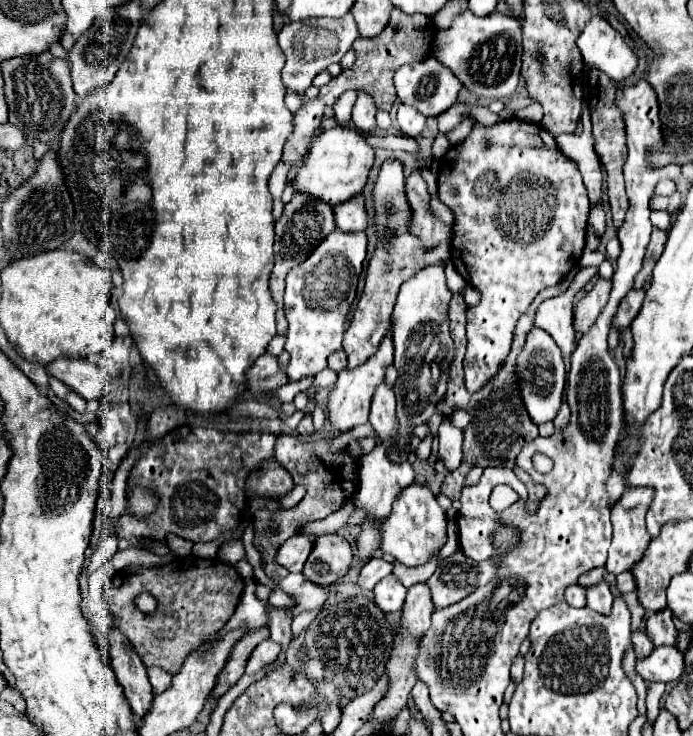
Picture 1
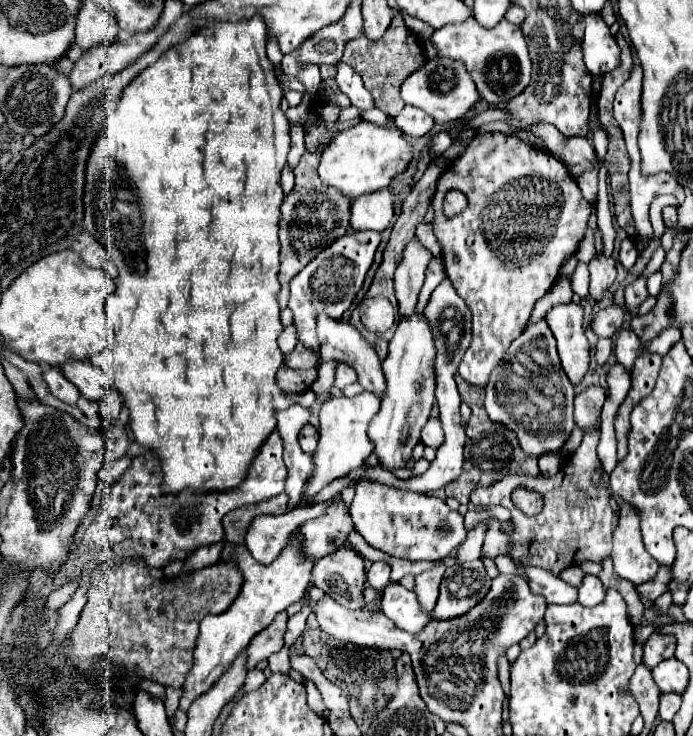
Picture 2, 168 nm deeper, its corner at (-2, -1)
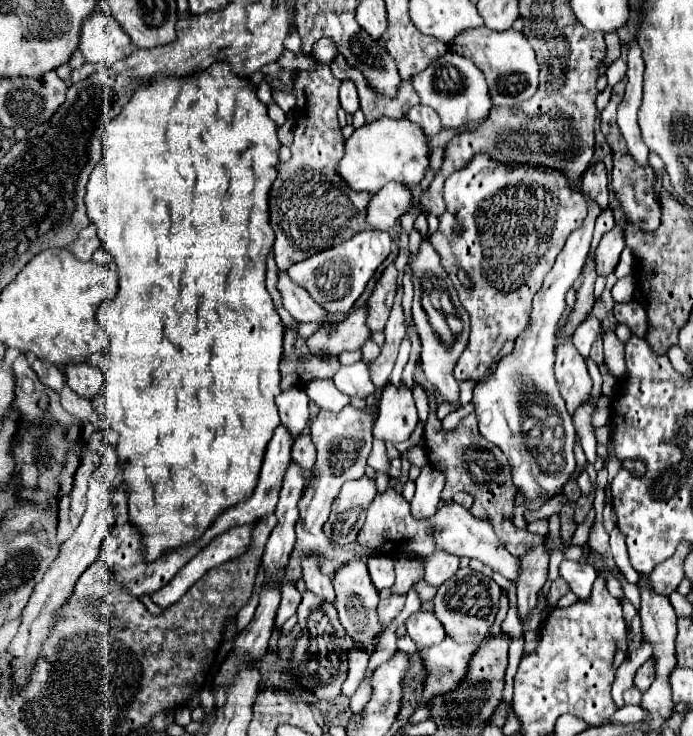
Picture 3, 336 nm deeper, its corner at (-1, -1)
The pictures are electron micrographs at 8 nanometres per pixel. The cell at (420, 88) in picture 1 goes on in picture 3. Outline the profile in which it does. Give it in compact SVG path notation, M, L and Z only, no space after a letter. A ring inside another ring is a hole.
M447 51L443 57L431 63L423 73L413 75L411 83L421 99L421 105L433 107L439 113L443 129L461 129L465 125L479 123L489 115L491 99L485 77L467 57Z

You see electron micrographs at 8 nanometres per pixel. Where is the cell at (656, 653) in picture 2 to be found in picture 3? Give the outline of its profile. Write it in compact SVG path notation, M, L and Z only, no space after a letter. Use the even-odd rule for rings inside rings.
M647 659L639 669L637 669L637 675L635 675L635 685L645 691L655 679L655 659Z

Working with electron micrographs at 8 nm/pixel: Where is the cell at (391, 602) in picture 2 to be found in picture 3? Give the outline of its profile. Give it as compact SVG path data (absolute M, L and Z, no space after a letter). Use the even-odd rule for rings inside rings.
M423 609L411 613L405 621L407 627L407 635L417 643L417 647L431 647L435 643L439 643L447 633L443 631L443 625L439 623L439 619L435 617L435 613L427 613Z

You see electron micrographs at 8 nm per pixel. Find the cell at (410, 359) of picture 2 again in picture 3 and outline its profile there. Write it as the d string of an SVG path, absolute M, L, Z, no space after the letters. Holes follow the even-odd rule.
M391 381L381 389L381 395L379 395L379 415L377 415L377 421L375 421L375 427L373 427L373 437L383 441L383 443L403 443L411 437L411 433L415 431L417 427L417 409L415 409L415 399L413 399L413 393L411 389L401 381L399 387L395 387Z

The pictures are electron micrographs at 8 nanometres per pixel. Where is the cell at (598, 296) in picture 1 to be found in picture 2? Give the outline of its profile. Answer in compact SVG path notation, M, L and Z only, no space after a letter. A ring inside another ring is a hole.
M600 253L588 263L588 269L590 269L590 297L600 301L608 285L612 285L616 279L616 261L614 257L606 257L604 253Z

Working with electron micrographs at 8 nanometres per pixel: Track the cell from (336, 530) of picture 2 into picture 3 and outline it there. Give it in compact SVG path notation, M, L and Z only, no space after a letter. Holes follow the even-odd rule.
M361 477L359 481L347 481L339 495L333 501L331 515L323 527L323 533L327 535L329 541L339 541L343 535L355 527L357 521L357 531L363 525L367 505L373 501L377 489L375 483L369 481L367 477Z

